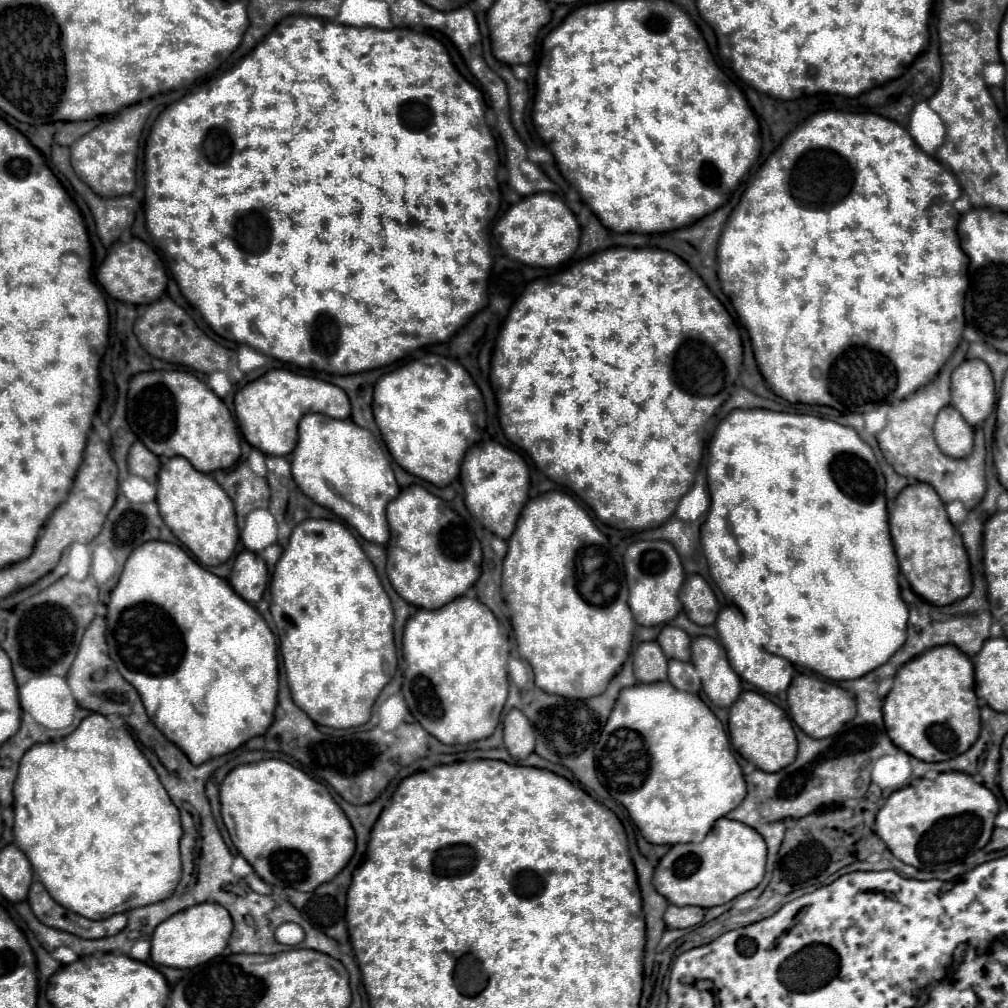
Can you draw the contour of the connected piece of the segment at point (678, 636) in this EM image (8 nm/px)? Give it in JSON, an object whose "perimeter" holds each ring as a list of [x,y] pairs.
{"perimeter":[[[664,625],[664,629],[660,631],[656,641],[664,649],[664,655],[668,659],[690,661],[690,637],[686,635],[686,631],[682,631],[674,625]]]}

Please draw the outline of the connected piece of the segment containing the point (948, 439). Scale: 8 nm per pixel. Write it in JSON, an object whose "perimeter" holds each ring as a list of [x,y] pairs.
{"perimeter":[[[952,405],[940,409],[934,423],[934,437],[944,455],[954,459],[968,457],[974,447],[972,433],[972,427],[962,419],[962,415]]]}

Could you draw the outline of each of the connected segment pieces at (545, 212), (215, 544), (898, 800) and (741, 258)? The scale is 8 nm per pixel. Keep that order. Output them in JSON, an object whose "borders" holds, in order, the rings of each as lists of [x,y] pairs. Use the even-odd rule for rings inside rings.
{"borders":[[[[536,193],[520,199],[498,223],[500,245],[504,253],[528,267],[556,267],[570,259],[578,249],[580,225],[566,203],[552,193]]],[[[172,457],[162,463],[158,473],[156,503],[164,523],[198,557],[202,565],[222,565],[232,557],[238,543],[232,499],[210,475],[196,471],[186,457]]],[[[946,771],[938,773],[934,779],[918,779],[912,785],[894,791],[876,815],[876,835],[886,843],[892,855],[906,865],[928,871],[948,871],[952,865],[962,863],[968,853],[982,849],[990,841],[996,813],[998,801],[990,789],[976,783],[968,773]]],[[[820,111],[780,143],[754,175],[718,241],[718,279],[722,291],[730,297],[742,325],[748,329],[758,369],[776,395],[790,403],[828,405],[840,413],[868,413],[876,405],[904,399],[938,375],[958,347],[966,326],[964,298],[968,289],[968,257],[960,249],[956,237],[960,213],[954,209],[954,201],[960,195],[960,185],[946,165],[924,153],[902,125],[876,113]],[[936,197],[942,199],[940,205],[934,201]]]]}

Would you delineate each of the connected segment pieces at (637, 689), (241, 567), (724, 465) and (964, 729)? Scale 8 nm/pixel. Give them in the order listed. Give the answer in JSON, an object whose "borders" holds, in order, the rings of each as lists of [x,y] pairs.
{"borders":[[[[668,681],[634,685],[620,691],[596,745],[596,767],[600,783],[626,807],[642,837],[654,845],[702,841],[714,821],[736,809],[746,797],[744,775],[722,723],[698,695],[678,691]]],[[[252,551],[238,553],[230,573],[230,585],[234,587],[234,591],[248,603],[258,603],[266,589],[266,583],[268,583],[266,563]]],[[[734,409],[716,429],[710,443],[710,461],[706,469],[708,491],[710,491],[710,511],[700,529],[702,549],[708,559],[708,569],[714,583],[720,587],[726,599],[730,599],[744,615],[746,637],[754,645],[768,653],[784,657],[794,665],[806,667],[820,673],[832,681],[858,679],[876,667],[884,665],[906,641],[908,607],[900,597],[898,587],[898,559],[890,539],[886,495],[884,495],[884,475],[874,457],[874,451],[864,443],[852,427],[840,425],[830,419],[820,419],[814,415],[796,415],[770,409]]],[[[940,645],[910,659],[898,669],[894,677],[894,687],[886,695],[882,711],[886,731],[892,743],[908,755],[922,761],[946,761],[958,757],[960,753],[970,749],[970,745],[978,739],[980,733],[980,707],[978,697],[974,693],[974,665],[970,657],[954,645]]]]}

